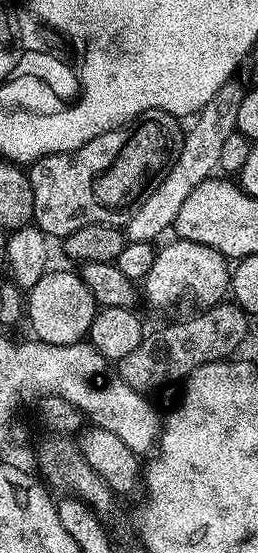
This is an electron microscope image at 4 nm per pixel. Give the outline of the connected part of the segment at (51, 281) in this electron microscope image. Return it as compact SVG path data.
M52 269L31 286L25 298L25 308L29 313L29 322L31 318L31 330L35 333L32 335L38 341L68 346L84 341L92 333L90 330L95 322L97 304L78 273Z

